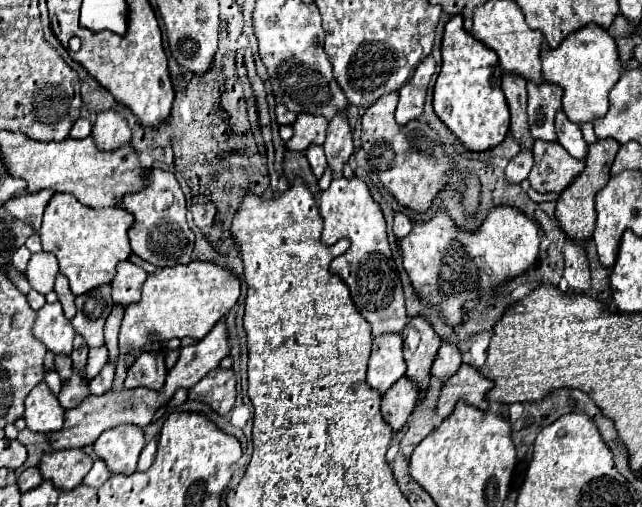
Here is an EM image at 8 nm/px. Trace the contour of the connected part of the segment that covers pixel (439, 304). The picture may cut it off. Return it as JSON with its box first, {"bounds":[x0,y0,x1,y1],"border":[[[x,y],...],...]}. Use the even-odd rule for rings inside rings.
{"bounds":[399,209,539,327],"border":[[[491,209],[479,231],[467,233],[453,225],[445,211],[427,223],[415,223],[413,231],[399,241],[403,265],[415,295],[437,307],[447,325],[459,327],[467,321],[467,303],[491,299],[495,287],[523,275],[539,257],[539,227],[519,209]],[[439,273],[443,275],[439,277]]]}

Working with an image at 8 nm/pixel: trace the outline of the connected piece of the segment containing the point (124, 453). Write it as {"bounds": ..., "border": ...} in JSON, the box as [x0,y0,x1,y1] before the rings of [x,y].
{"bounds":[93,425,145,475],"border":[[[119,425],[117,429],[105,431],[93,445],[99,459],[105,461],[111,473],[133,475],[137,471],[137,459],[145,447],[143,431],[133,425]]]}

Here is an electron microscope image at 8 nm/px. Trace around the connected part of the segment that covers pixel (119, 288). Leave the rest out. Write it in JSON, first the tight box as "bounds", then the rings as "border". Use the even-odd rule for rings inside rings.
{"bounds":[113,261,147,309],"border":[[[123,261],[117,265],[117,277],[113,279],[113,303],[127,309],[131,303],[137,303],[141,299],[141,287],[147,279],[147,273],[133,265],[131,261]]]}

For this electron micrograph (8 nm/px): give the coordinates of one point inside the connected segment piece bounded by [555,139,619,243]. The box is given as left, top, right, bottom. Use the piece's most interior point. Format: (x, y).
(575, 213)

